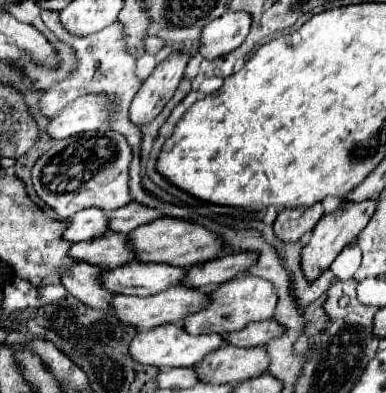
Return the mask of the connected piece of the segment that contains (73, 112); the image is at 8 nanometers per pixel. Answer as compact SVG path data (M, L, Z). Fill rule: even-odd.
M84 95L74 103L64 107L48 125L46 133L50 139L66 139L70 135L78 135L84 131L106 129L108 109L104 107L102 95Z

